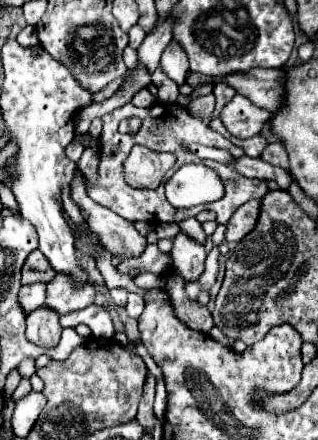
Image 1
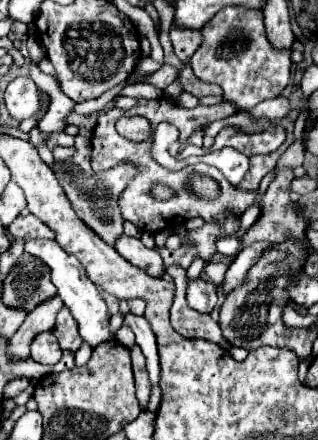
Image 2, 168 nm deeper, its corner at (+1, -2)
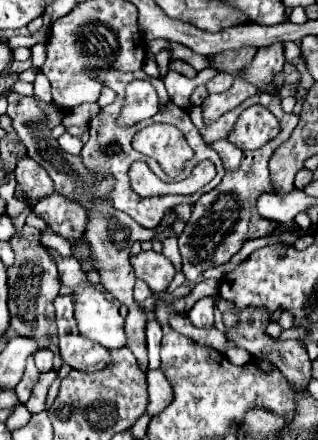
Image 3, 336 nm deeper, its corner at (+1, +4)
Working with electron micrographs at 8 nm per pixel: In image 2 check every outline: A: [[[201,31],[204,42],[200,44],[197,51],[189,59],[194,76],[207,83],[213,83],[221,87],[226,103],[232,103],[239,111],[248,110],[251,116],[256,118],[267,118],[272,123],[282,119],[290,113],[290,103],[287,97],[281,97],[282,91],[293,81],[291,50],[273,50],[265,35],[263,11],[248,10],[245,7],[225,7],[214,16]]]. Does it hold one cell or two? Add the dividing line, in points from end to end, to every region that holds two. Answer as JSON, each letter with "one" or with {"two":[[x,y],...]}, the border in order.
{"A":{"two":[[280,96],[268,98],[248,110]]}}

